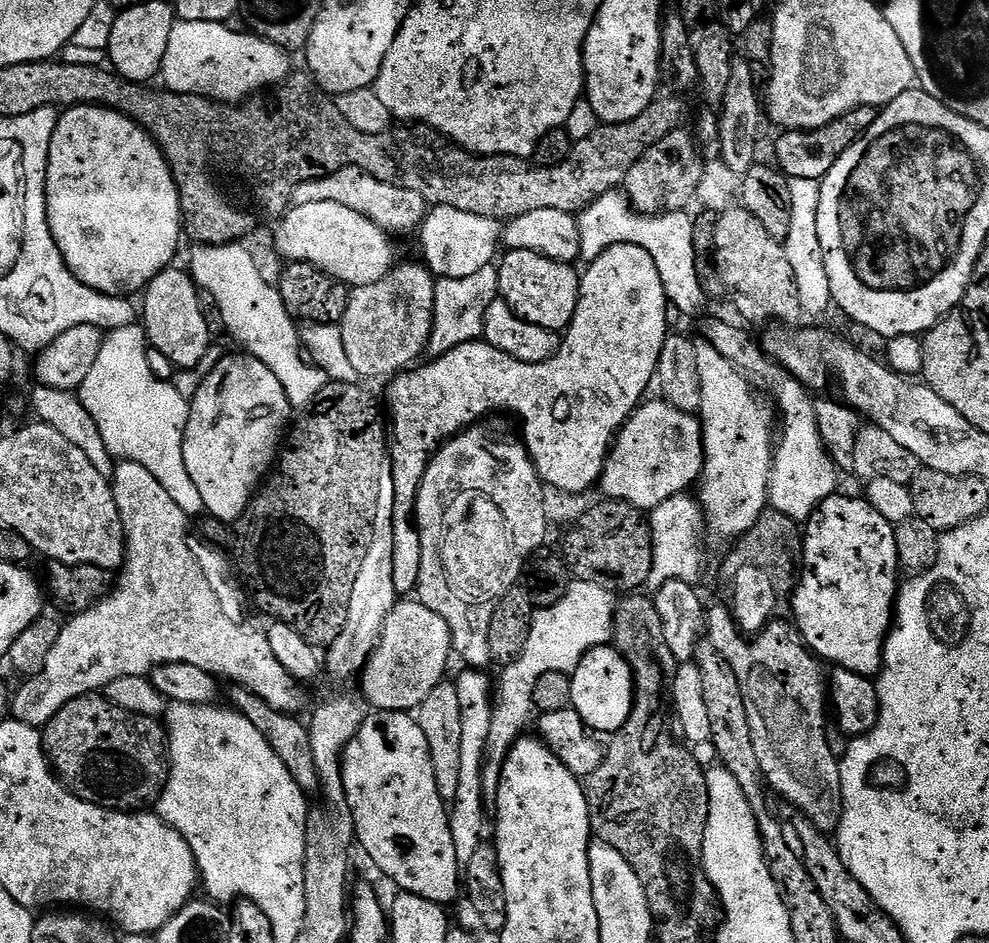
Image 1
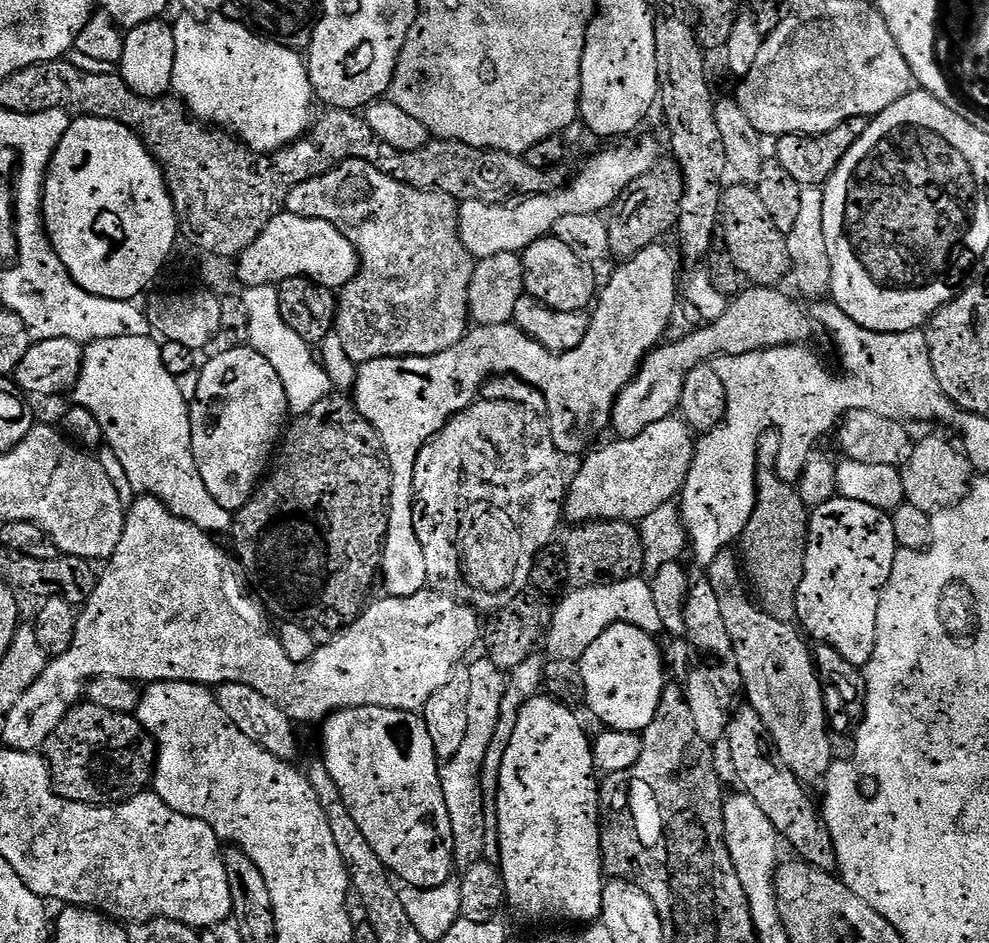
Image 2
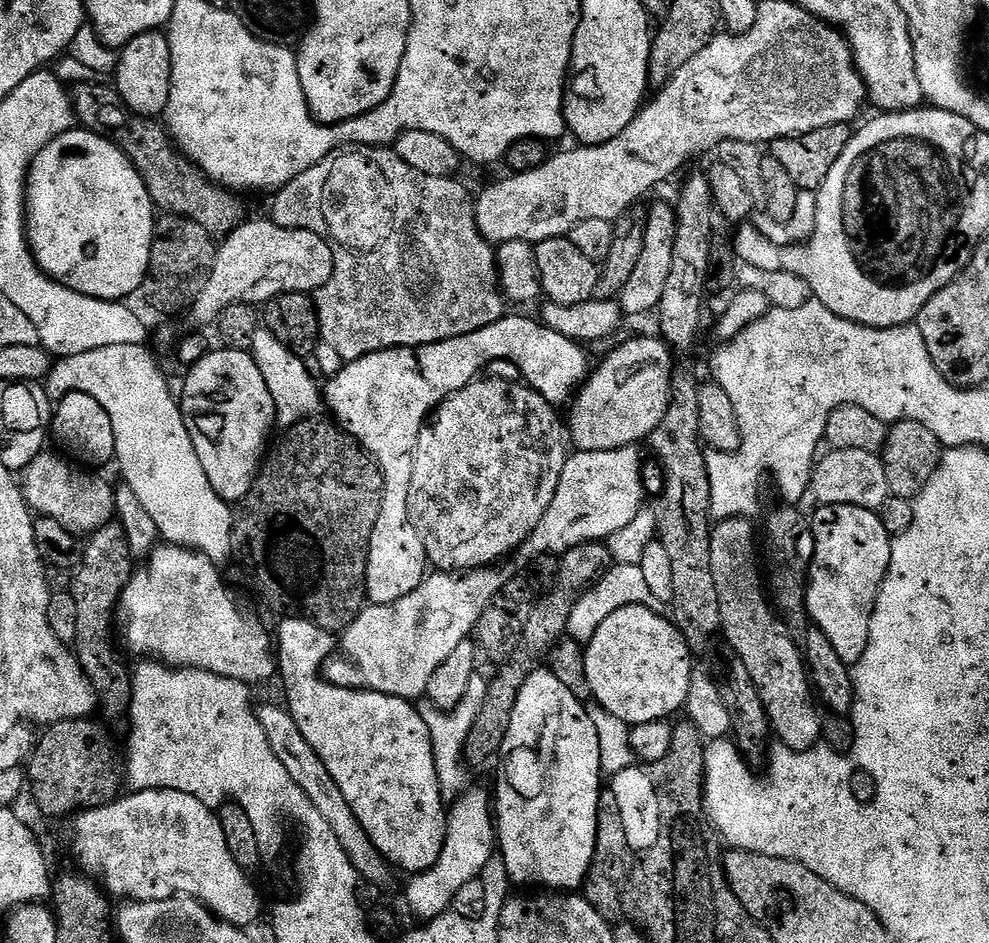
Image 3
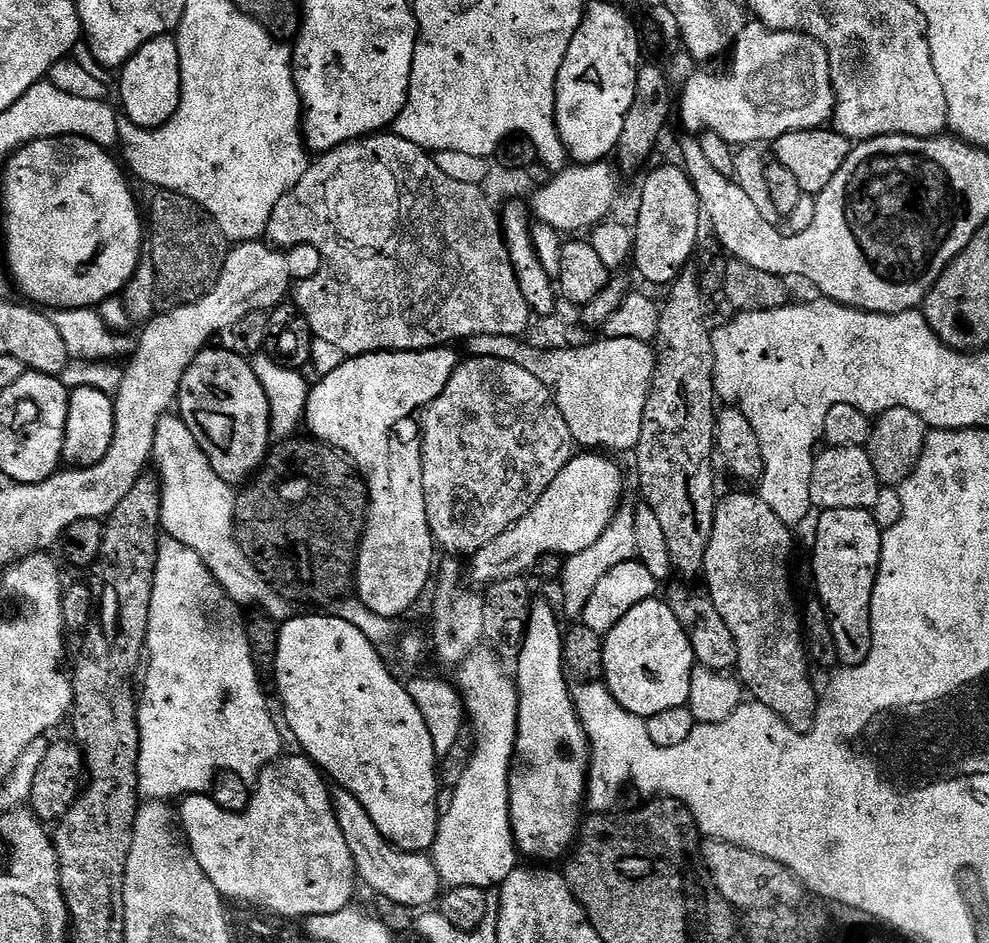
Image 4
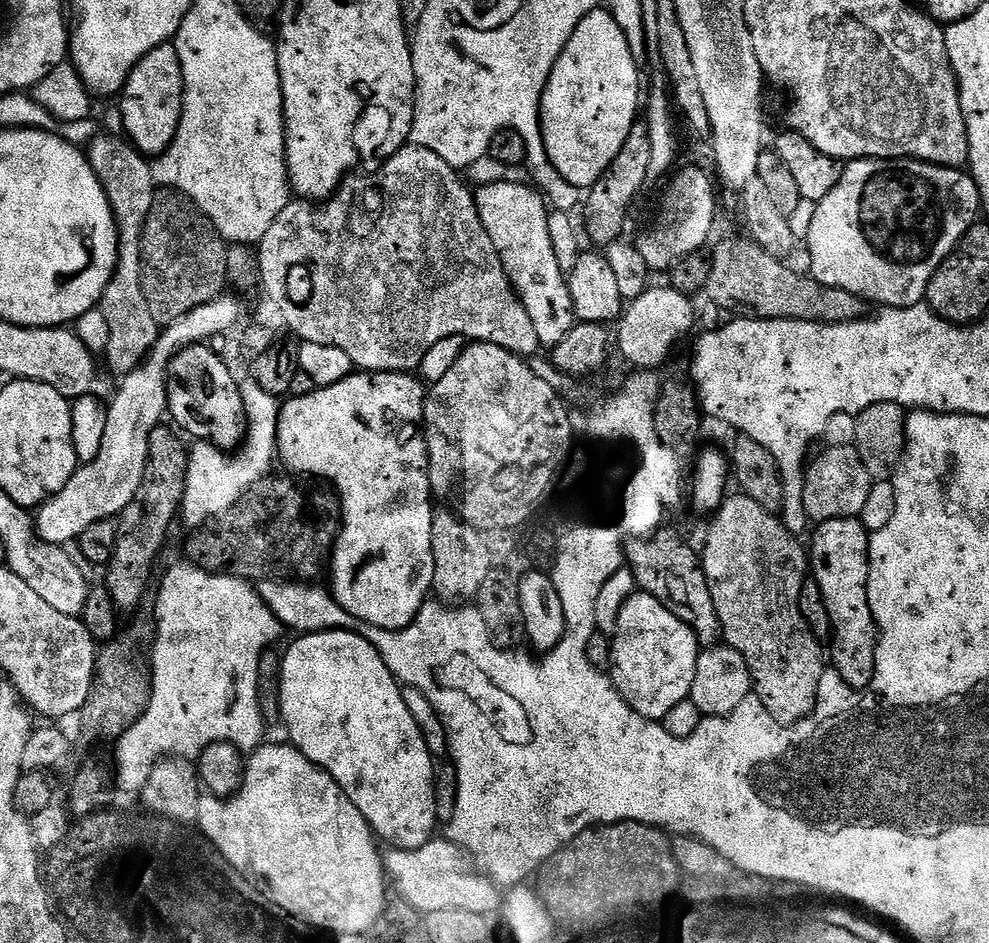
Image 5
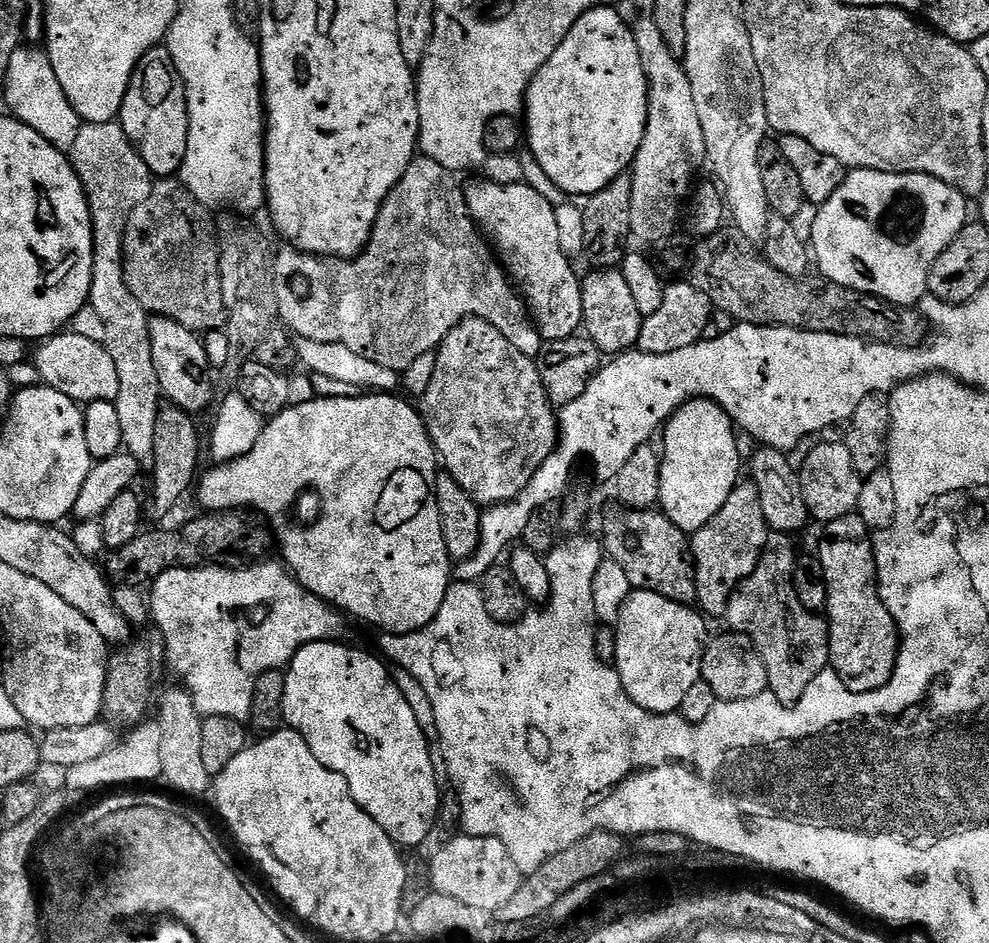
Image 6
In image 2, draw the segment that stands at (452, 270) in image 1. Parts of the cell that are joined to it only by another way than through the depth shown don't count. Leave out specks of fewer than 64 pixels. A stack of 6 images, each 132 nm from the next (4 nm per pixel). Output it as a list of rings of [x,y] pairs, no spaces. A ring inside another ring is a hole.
[[[616,142],[613,148],[604,148],[597,156],[592,156],[576,172],[576,177],[569,179],[564,187],[557,192],[545,192],[542,196],[526,196],[515,202],[503,204],[487,204],[477,200],[466,200],[458,208],[458,240],[465,252],[473,258],[485,260],[494,254],[503,252],[523,253],[534,242],[545,239],[552,227],[558,222],[558,218],[567,218],[570,214],[590,214],[595,216],[611,209],[619,200],[624,188],[634,182],[642,174],[653,167],[654,160],[648,157],[648,148],[644,144],[624,144],[628,142]]]

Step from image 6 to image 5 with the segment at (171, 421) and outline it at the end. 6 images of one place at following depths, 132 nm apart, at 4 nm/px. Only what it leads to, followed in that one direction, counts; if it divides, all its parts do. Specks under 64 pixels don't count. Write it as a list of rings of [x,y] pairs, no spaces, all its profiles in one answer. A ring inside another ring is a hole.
[[[161,426],[150,434],[146,474],[142,478],[142,486],[138,486],[136,498],[130,502],[130,506],[121,510],[116,520],[118,546],[114,546],[114,558],[106,565],[106,587],[110,598],[124,614],[134,613],[139,606],[147,583],[150,582],[154,558],[164,545],[169,543],[168,531],[171,530],[172,523],[178,520],[178,513],[184,502],[186,444],[184,448],[183,442],[179,440],[181,437],[169,428]]]

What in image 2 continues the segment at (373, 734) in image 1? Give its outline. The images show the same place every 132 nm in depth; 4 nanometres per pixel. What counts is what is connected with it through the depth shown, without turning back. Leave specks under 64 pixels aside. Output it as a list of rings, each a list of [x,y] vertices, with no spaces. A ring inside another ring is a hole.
[[[378,706],[341,708],[327,717],[322,727],[324,766],[330,772],[330,778],[334,780],[350,818],[354,818],[366,842],[370,842],[374,854],[378,854],[380,861],[397,881],[404,880],[400,882],[409,888],[443,887],[454,869],[454,857],[440,785],[441,765],[421,717],[414,712]]]

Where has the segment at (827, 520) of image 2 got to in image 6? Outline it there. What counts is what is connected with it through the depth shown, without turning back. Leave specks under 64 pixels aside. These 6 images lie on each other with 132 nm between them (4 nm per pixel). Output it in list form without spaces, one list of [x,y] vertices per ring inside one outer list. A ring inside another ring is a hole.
[[[858,514],[843,516],[825,524],[822,531],[824,541],[820,544],[818,555],[822,562],[822,570],[826,570],[828,587],[826,619],[830,668],[851,692],[873,692],[891,682],[900,653],[900,629],[896,627],[890,610],[886,610],[880,597],[880,586],[876,582],[876,555],[872,549],[874,536]]]

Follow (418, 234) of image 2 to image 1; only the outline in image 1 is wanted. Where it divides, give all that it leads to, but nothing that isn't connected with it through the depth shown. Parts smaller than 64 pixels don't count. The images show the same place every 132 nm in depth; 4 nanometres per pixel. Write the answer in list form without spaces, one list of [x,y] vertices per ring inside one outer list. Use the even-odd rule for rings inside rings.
[[[343,168],[329,176],[302,182],[302,186],[292,192],[290,200],[293,205],[306,202],[338,202],[338,206],[350,206],[350,210],[358,210],[358,214],[370,218],[370,222],[374,222],[389,234],[415,233],[430,211],[430,205],[424,201],[422,194],[414,194],[414,190],[406,190],[398,184],[382,182],[360,168]],[[397,263],[386,278],[348,293],[346,314],[338,327],[342,346],[346,346],[346,358],[350,358],[357,377],[365,381],[395,377],[401,370],[415,365],[420,355],[425,355],[432,333],[437,277],[427,267],[417,264]]]

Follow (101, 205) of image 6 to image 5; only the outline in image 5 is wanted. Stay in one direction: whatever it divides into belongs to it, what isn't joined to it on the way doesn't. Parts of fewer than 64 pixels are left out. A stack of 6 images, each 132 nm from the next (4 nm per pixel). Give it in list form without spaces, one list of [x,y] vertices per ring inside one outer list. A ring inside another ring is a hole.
[[[97,135],[96,139],[87,145],[86,155],[94,174],[98,174],[98,182],[102,182],[102,190],[106,190],[106,198],[112,207],[112,213],[116,219],[116,229],[118,230],[118,262],[98,308],[99,311],[104,313],[103,327],[108,328],[108,364],[117,372],[117,377],[123,378],[129,372],[133,372],[142,363],[144,357],[152,351],[156,339],[162,331],[161,325],[156,323],[154,314],[150,314],[150,306],[146,306],[146,294],[142,290],[144,231],[146,230],[148,215],[158,195],[158,185],[156,179],[152,176],[152,165],[149,157],[119,135]]]

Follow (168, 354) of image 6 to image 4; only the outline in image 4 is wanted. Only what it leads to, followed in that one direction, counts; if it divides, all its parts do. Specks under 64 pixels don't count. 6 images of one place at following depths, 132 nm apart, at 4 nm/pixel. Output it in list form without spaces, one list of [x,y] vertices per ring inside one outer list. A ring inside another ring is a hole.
[[[222,349],[199,352],[180,383],[179,408],[179,423],[194,434],[194,442],[198,442],[218,478],[240,486],[263,465],[272,440],[272,412],[245,357]]]

